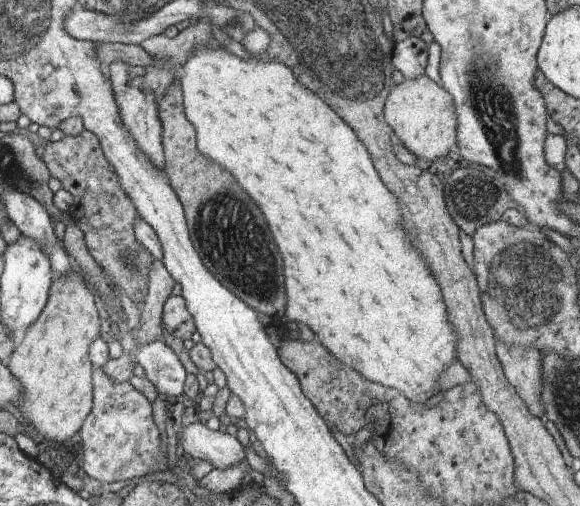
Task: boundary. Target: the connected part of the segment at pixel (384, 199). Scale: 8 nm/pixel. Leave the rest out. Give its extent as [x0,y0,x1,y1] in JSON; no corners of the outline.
[179,45,458,403]

